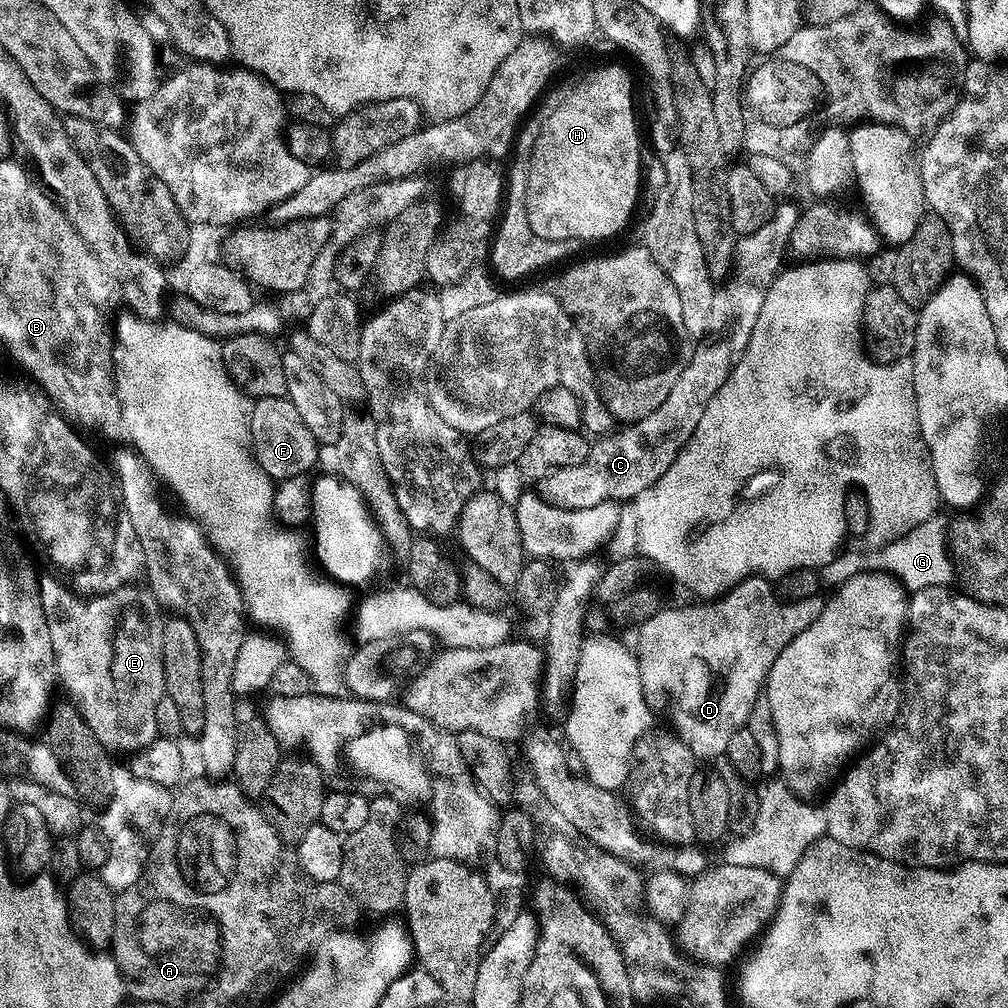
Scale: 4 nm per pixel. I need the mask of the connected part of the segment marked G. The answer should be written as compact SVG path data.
M937 514L886 547L868 550L868 553L856 550L840 552L829 564L819 569L820 583L825 589L834 590L859 573L881 571L896 578L910 592L947 587L955 577L955 567L947 544L949 530L950 520L943 514Z

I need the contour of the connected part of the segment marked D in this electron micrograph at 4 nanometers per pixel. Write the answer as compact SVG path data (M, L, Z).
M748 576L729 592L707 602L692 602L696 604L688 604L685 608L661 607L638 628L640 681L648 709L657 717L668 716L671 731L701 761L712 762L723 757L730 746L730 738L747 725L750 710L754 710L754 702L762 695L778 654L822 614L824 602L825 597L819 595L785 604L768 578Z

